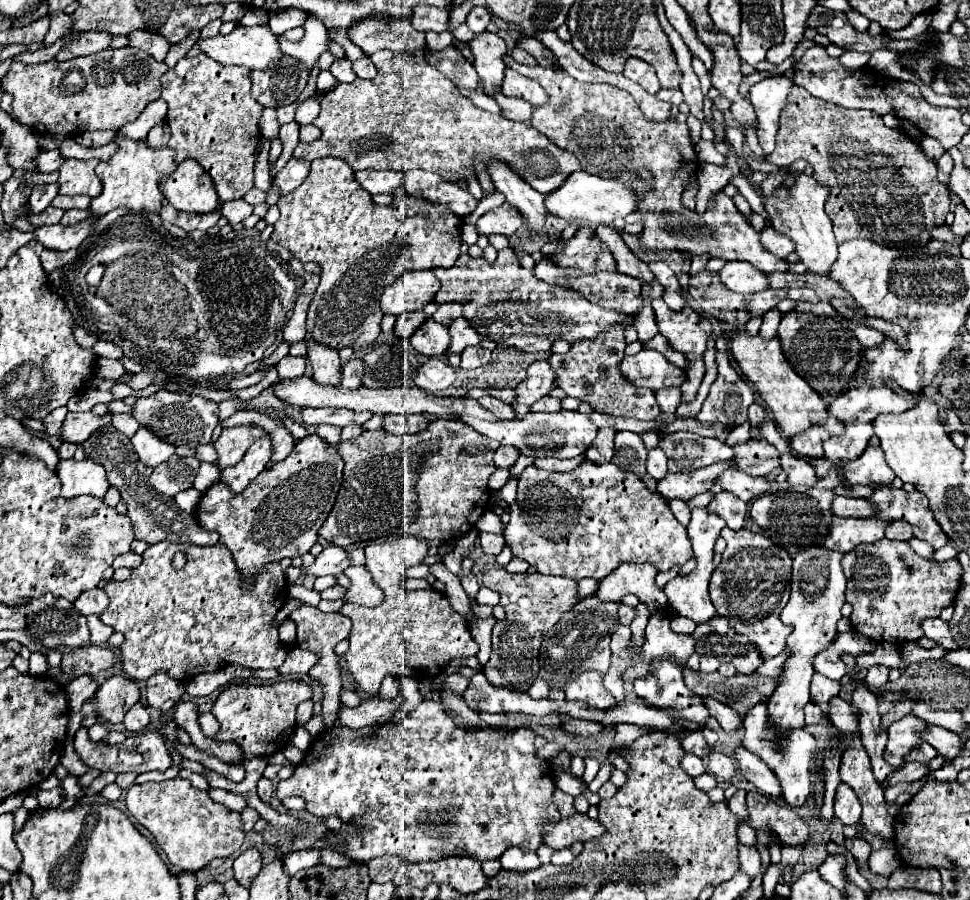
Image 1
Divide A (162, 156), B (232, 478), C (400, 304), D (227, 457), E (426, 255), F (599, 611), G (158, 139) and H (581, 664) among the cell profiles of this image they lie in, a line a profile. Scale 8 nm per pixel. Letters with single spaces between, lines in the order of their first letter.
A
B
C
D
E
F H
G

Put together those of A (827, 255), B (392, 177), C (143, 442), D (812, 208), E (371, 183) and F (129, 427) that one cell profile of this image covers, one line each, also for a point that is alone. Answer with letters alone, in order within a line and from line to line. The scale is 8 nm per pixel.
A D
B E
C
F

